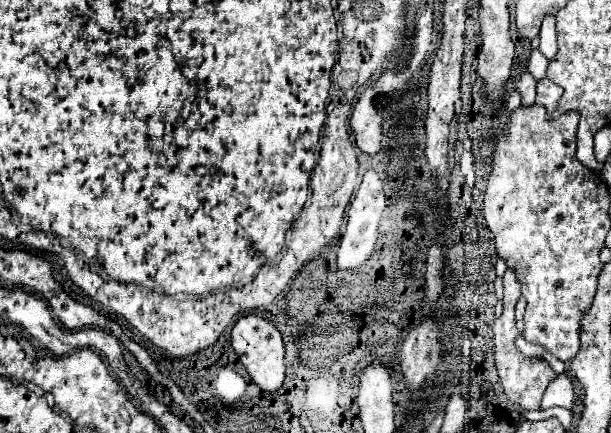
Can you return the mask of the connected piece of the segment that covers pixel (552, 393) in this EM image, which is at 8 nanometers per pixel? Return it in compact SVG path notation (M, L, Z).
M558 374L546 388L542 406L540 408L550 408L550 406L564 406L572 408L574 402L574 392L572 392L572 382L566 374Z

